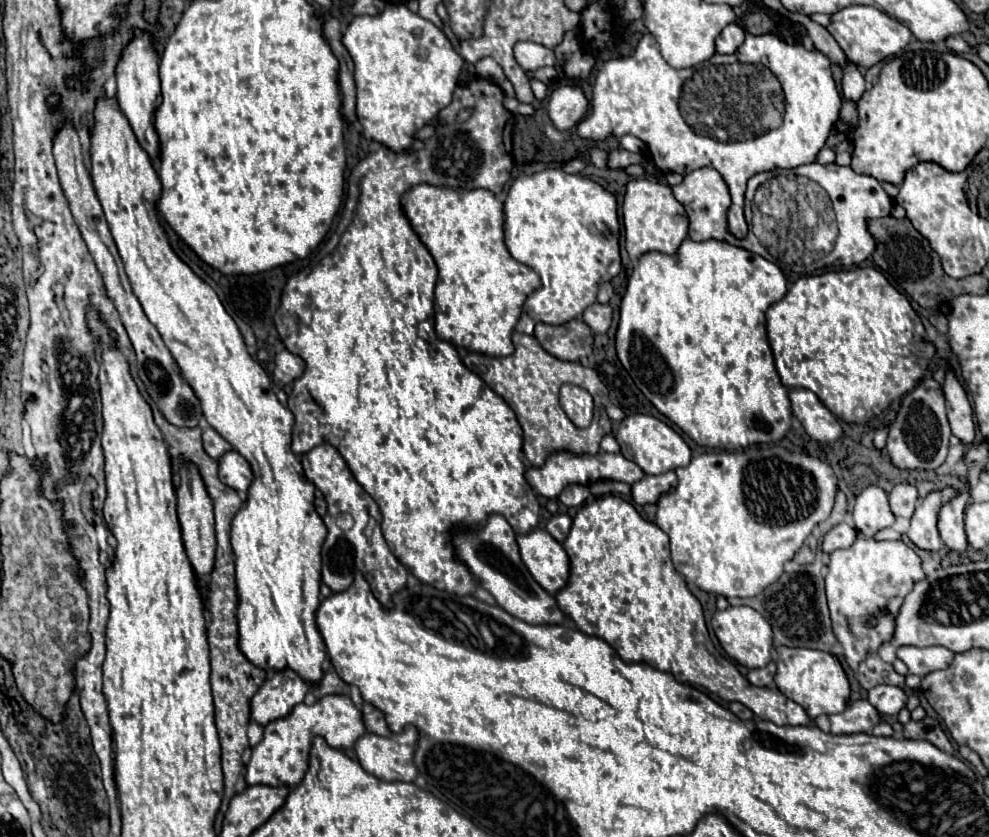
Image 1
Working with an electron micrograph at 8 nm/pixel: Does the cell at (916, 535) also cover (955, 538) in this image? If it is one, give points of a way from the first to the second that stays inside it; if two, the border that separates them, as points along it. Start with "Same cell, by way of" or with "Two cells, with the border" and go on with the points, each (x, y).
Two cells, with the border (945, 550), (944, 542), (941, 540), (937, 528), (939, 508), (943, 502), (952, 500), (958, 493)

